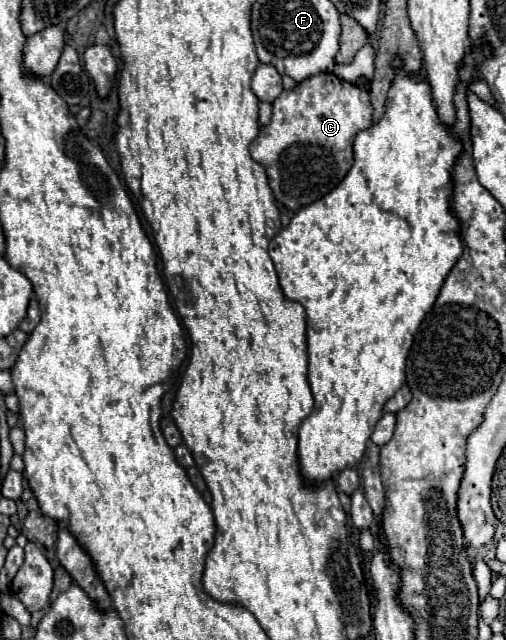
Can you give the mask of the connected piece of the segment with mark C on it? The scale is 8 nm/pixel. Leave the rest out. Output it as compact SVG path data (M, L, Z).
M323 72L299 82L293 90L283 90L273 102L273 116L267 126L263 126L257 138L251 142L251 158L259 162L269 178L269 186L283 206L289 210L299 210L327 192L331 192L349 172L353 164L353 136L371 126L373 106L369 92L351 82L337 78L331 72Z

